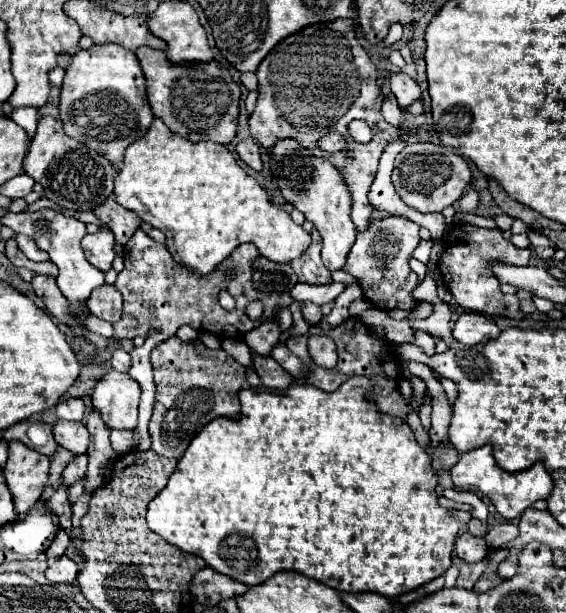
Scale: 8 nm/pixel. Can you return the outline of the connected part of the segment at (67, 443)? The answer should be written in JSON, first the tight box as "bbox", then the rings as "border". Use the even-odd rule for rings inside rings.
{"bbox":[54,420,90,454],"border":[[[56,420],[54,438],[62,448],[70,450],[72,454],[84,454],[88,448],[88,442],[90,442],[86,424],[72,422],[72,420]]]}

